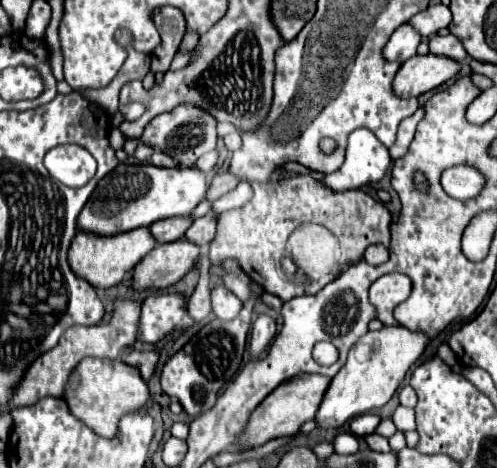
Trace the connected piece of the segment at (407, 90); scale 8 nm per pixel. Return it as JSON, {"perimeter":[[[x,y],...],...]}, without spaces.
{"perimeter":[[[414,55],[404,61],[394,77],[394,91],[400,99],[418,97],[446,83],[460,71],[460,63],[438,55]]]}

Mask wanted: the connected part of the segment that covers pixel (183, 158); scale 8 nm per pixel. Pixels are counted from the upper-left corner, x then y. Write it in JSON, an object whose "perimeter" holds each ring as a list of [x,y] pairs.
{"perimeter":[[[180,105],[170,113],[160,113],[156,119],[152,119],[148,123],[148,127],[144,127],[144,135],[140,137],[140,141],[144,145],[150,145],[156,151],[162,151],[166,155],[170,155],[172,159],[180,161],[184,167],[194,165],[194,161],[212,151],[216,147],[216,119],[212,115],[208,115],[206,111],[192,107],[192,105]]]}

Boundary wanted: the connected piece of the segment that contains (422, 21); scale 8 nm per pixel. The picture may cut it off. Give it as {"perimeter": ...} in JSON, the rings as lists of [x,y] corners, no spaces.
{"perimeter":[[[440,3],[420,11],[420,15],[414,15],[408,23],[412,23],[412,27],[416,27],[416,31],[420,31],[422,37],[430,37],[430,35],[436,35],[440,29],[448,27],[450,21],[452,21],[450,9]]]}

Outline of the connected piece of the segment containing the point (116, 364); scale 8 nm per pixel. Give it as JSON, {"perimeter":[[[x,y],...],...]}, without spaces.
{"perimeter":[[[88,357],[80,361],[76,371],[72,371],[72,379],[68,379],[68,387],[64,391],[64,401],[68,403],[68,409],[74,413],[74,417],[94,429],[94,433],[102,437],[114,437],[120,417],[146,405],[148,385],[134,367],[122,363],[120,359],[110,361]]]}

